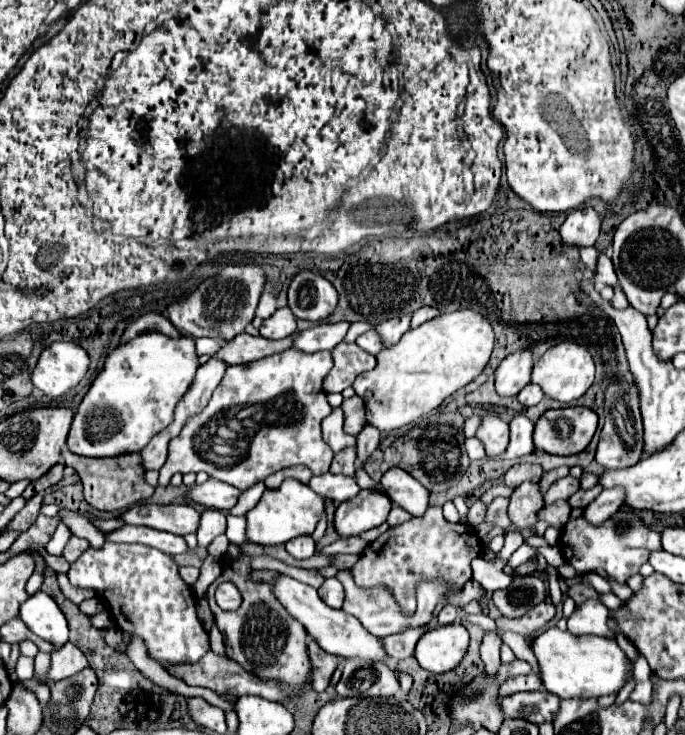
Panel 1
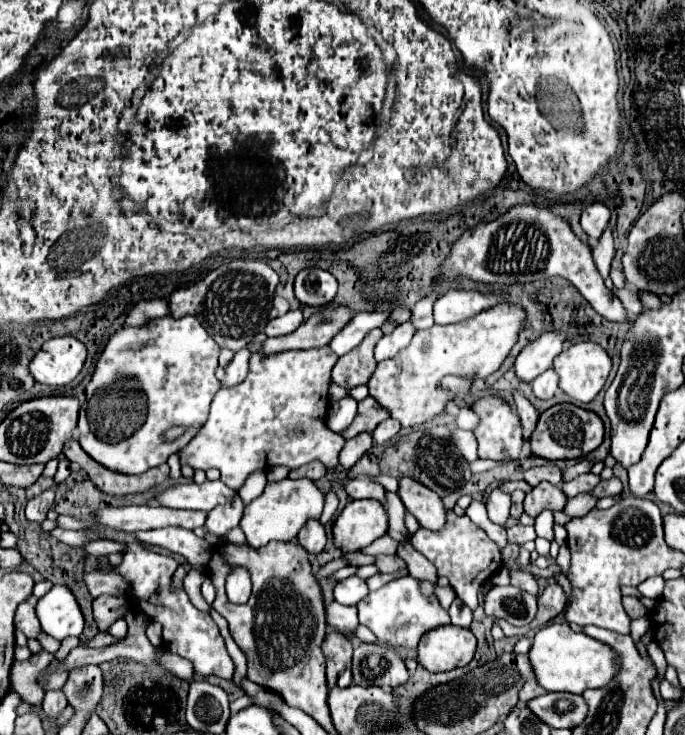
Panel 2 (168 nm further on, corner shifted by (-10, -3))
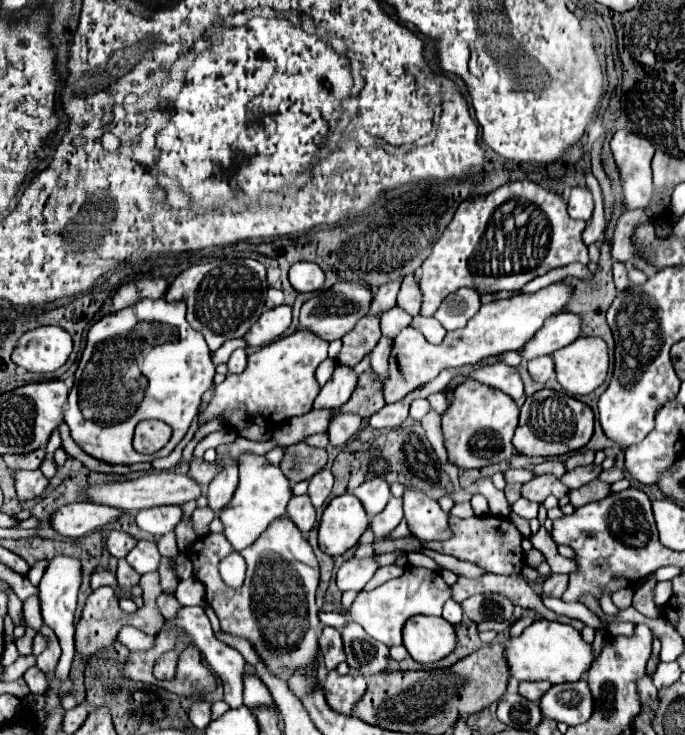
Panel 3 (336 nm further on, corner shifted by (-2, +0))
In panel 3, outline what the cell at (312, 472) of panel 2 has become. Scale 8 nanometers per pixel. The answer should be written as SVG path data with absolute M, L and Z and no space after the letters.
M294 444L284 450L280 470L290 482L310 480L328 462L328 452L318 448L308 448L306 444Z

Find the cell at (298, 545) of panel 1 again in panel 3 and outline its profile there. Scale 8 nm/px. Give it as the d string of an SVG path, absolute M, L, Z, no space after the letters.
M294 496L292 504L288 504L288 518L296 524L296 528L308 536L308 532L316 524L316 510L308 496Z

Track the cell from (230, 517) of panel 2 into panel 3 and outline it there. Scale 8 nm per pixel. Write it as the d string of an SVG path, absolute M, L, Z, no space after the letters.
M224 460L224 470L208 486L208 508L220 514L232 500L232 492L238 486L238 466L232 460Z

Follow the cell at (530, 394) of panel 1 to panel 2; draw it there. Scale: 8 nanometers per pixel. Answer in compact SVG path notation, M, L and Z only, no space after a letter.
M548 369L544 373L540 373L534 381L532 381L532 389L534 389L534 395L538 399L550 399L556 389L558 389L558 375L554 369Z

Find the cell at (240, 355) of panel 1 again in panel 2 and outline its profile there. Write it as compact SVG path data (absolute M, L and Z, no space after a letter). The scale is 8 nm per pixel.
M322 307L310 315L292 335L266 339L262 343L264 355L274 355L290 349L314 349L328 345L342 327L352 319L352 311L348 307Z

